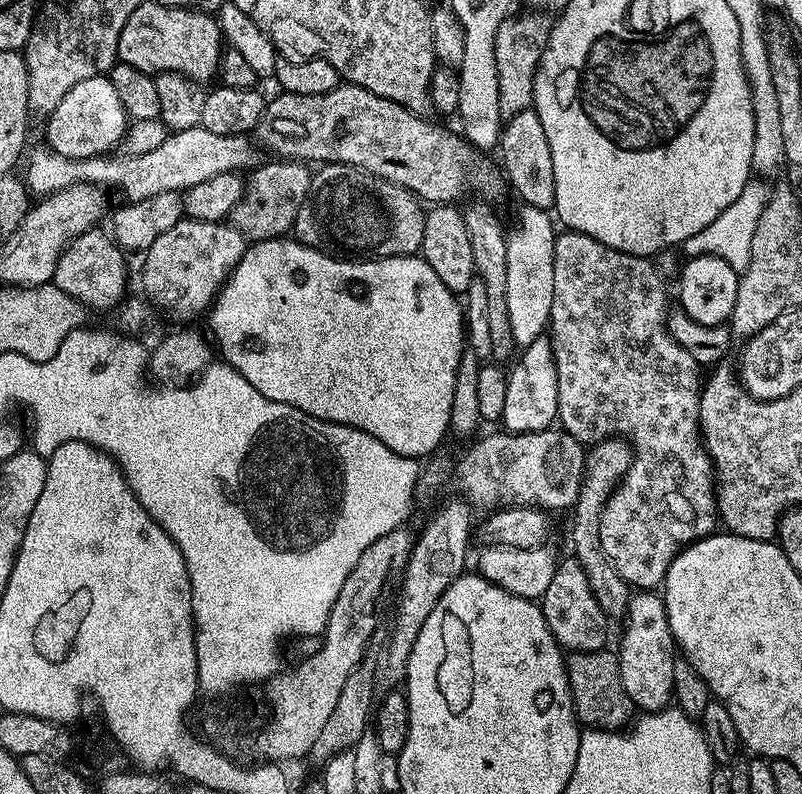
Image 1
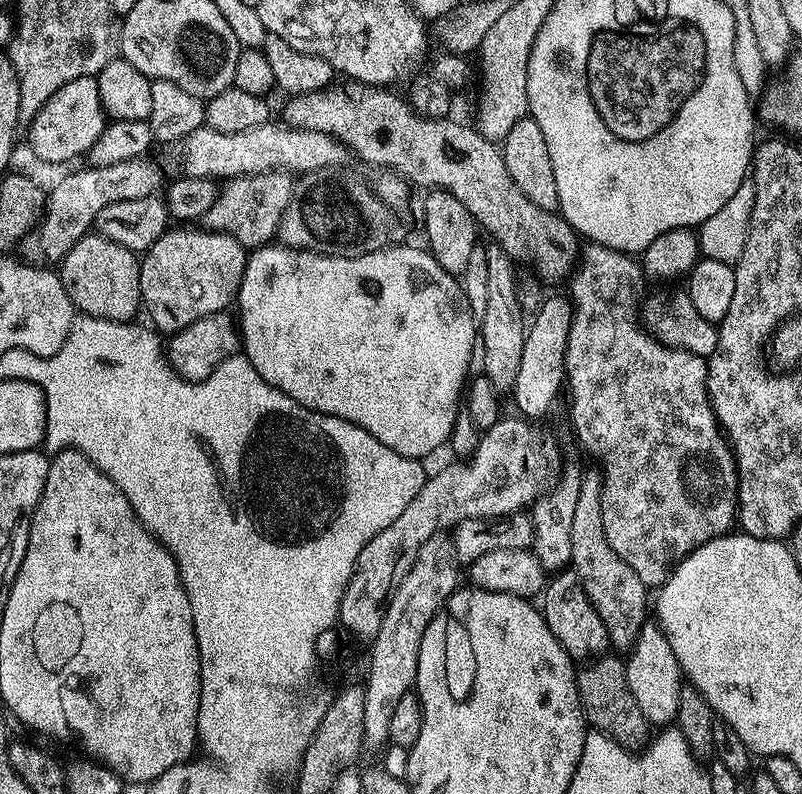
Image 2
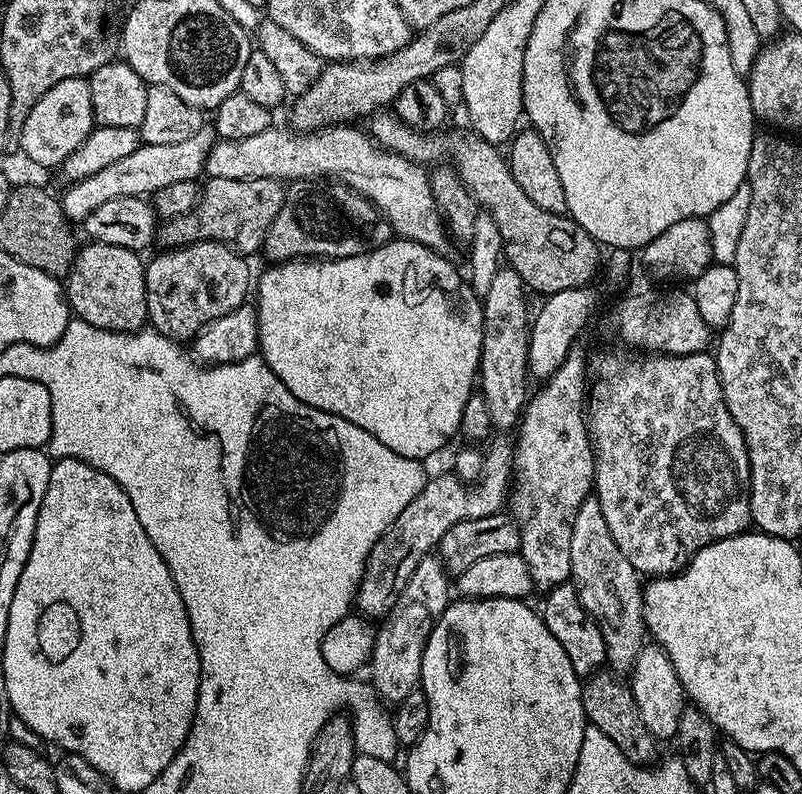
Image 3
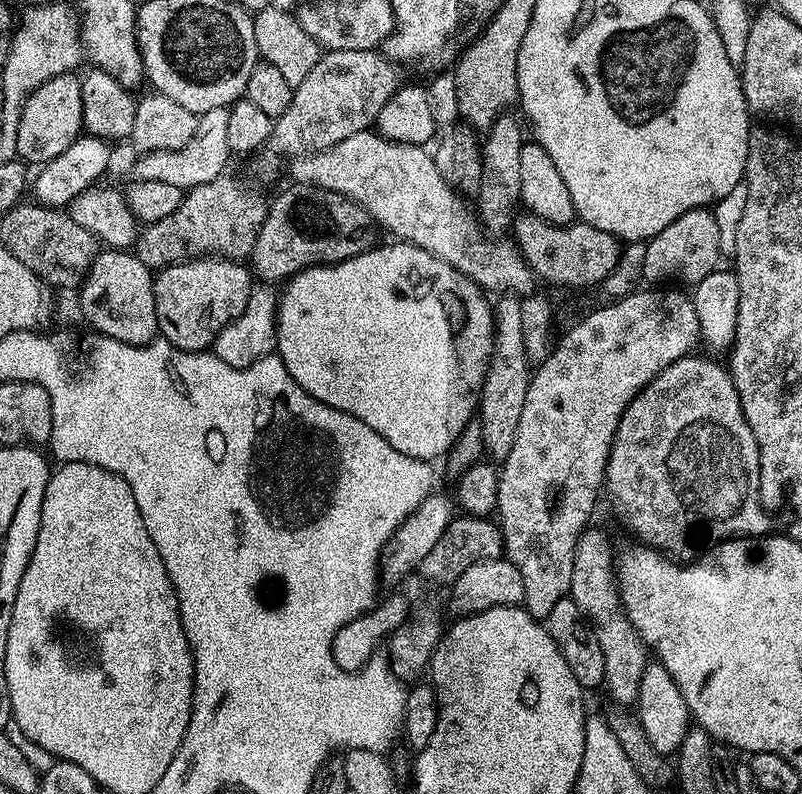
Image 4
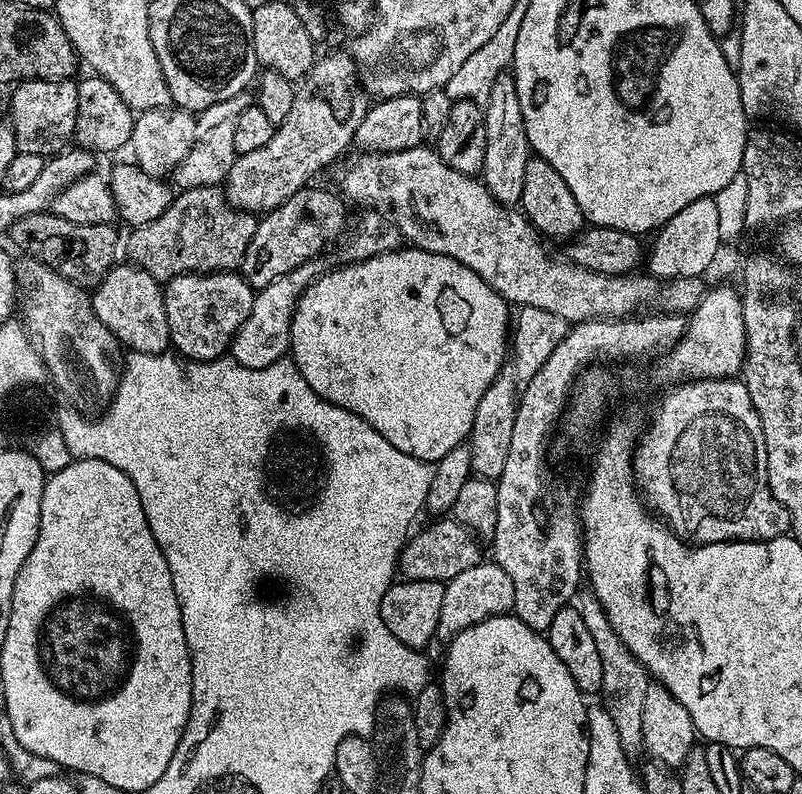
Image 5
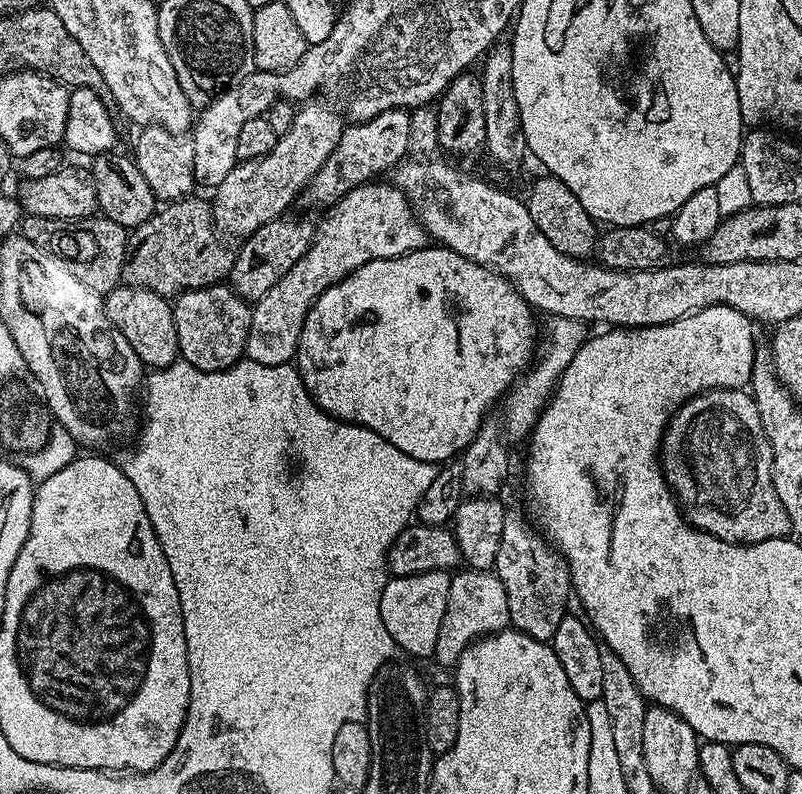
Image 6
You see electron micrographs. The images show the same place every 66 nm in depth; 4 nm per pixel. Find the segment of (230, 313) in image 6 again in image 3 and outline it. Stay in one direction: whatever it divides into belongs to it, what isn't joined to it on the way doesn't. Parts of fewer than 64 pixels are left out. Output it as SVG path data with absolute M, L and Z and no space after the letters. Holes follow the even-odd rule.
M199 240L193 244L169 247L144 265L146 278L146 306L151 327L177 342L188 342L200 335L218 318L240 308L250 296L254 284L254 272L248 269L243 255L235 247L219 240Z

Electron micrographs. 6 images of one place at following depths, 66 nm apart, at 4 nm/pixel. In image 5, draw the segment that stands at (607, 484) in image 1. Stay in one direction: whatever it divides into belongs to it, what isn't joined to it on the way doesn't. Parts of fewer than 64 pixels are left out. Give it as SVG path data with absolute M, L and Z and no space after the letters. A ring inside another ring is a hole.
M584 590L579 593L578 607L582 614L582 622L586 622L587 628L590 629L590 634L594 637L594 646L598 649L602 661L602 686L599 690L599 695L604 696L602 706L614 721L614 730L618 730L618 742L622 742L622 750L630 758L636 758L636 755L644 752L642 705L646 699L650 677L642 662L638 662L634 654L630 654L626 642L618 638L614 626L610 626L610 618L606 618L606 610L602 610L598 598L592 591Z

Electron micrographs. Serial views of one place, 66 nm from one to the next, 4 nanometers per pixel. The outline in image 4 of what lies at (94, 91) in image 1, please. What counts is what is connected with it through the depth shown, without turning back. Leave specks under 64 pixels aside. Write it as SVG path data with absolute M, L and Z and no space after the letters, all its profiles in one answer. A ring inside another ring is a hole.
M67 72L47 80L28 97L22 110L22 122L18 122L17 157L29 165L43 166L58 158L66 146L70 146L82 134L82 86L79 75Z

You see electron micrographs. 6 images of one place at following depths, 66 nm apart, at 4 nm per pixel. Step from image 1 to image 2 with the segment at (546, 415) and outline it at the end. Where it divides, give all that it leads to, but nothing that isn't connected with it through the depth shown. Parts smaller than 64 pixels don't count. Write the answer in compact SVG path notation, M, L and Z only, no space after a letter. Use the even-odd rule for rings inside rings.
M567 295L552 296L541 299L536 316L531 317L524 333L524 345L522 346L522 363L518 366L518 378L514 378L514 386L510 390L510 396L516 403L515 411L524 418L536 418L532 416L544 416L556 400L556 394L561 393L565 385L564 359L566 358L566 346L570 334L570 322L572 321L572 302Z

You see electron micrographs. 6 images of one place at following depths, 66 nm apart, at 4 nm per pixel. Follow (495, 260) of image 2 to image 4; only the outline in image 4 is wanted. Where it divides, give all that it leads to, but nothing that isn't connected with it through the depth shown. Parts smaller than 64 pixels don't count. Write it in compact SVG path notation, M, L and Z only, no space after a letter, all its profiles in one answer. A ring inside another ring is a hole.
M504 294L495 301L492 320L496 323L496 337L492 343L492 358L488 361L488 372L484 376L484 385L480 391L478 419L485 453L493 461L503 462L514 447L514 438L518 435L518 421L522 419L522 405L526 403L526 390L530 379L530 361L526 350L526 338L522 338L522 306L515 295Z

